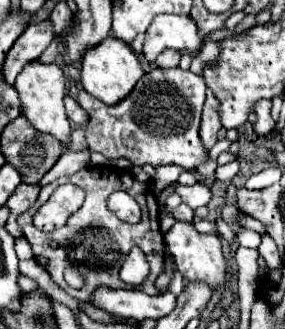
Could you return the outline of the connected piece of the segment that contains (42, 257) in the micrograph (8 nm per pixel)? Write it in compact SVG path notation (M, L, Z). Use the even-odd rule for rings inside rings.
M88 165L84 169L80 169L78 173L70 175L70 177L60 177L56 181L52 181L50 185L42 187L40 191L40 197L38 201L18 217L18 225L22 227L24 231L24 237L30 241L32 249L34 249L34 255L36 255L36 261L50 273L50 277L54 279L54 283L64 289L68 295L80 299L80 301L90 301L90 295L92 291L98 287L98 285L108 285L108 287L126 287L124 281L118 277L118 271L124 263L124 257L128 255L130 247L138 245L148 261L150 261L150 275L148 279L138 287L142 289L144 293L148 295L156 295L160 293L156 287L154 287L154 281L162 269L162 261L164 261L164 247L162 247L162 233L160 233L160 203L154 201L154 197L148 193L148 185L138 181L130 171L120 171L120 169L112 169L112 167L94 167L94 165ZM64 183L76 183L78 187L82 187L86 191L86 199L84 199L84 205L70 215L70 219L66 221L64 227L56 229L56 231L50 231L50 233L44 233L40 229L34 227L32 223L32 217L34 213L48 201L48 197ZM112 191L126 191L130 193L138 205L142 207L142 219L136 223L136 225L130 225L130 223L124 223L120 221L106 205L108 197ZM56 241L58 247L52 247L50 243ZM64 269L76 269L82 277L84 277L84 285L82 289L74 289L66 283L64 279Z

